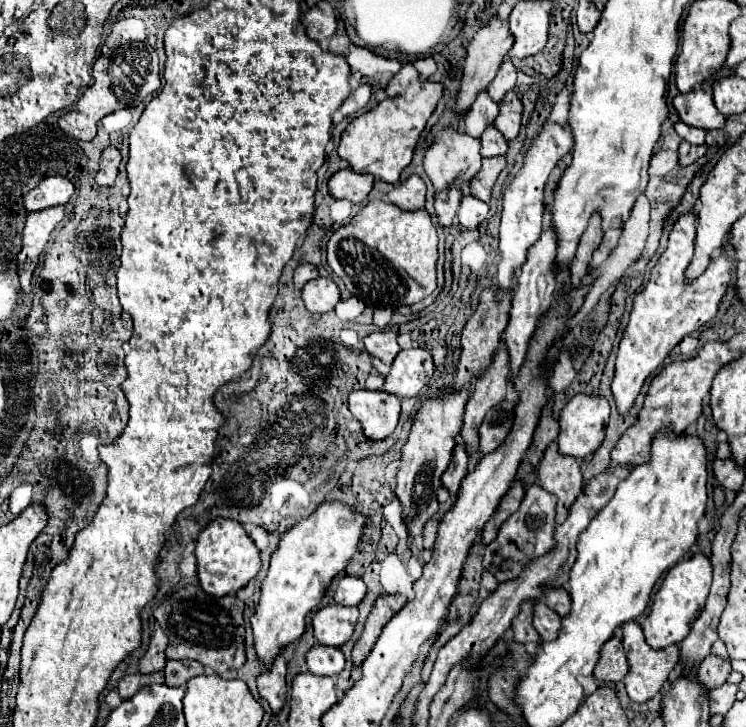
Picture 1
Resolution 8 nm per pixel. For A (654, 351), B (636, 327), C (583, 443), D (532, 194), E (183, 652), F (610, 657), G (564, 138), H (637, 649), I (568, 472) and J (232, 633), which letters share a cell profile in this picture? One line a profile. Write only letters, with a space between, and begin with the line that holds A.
A B
C
D G
E J
F
H
I

